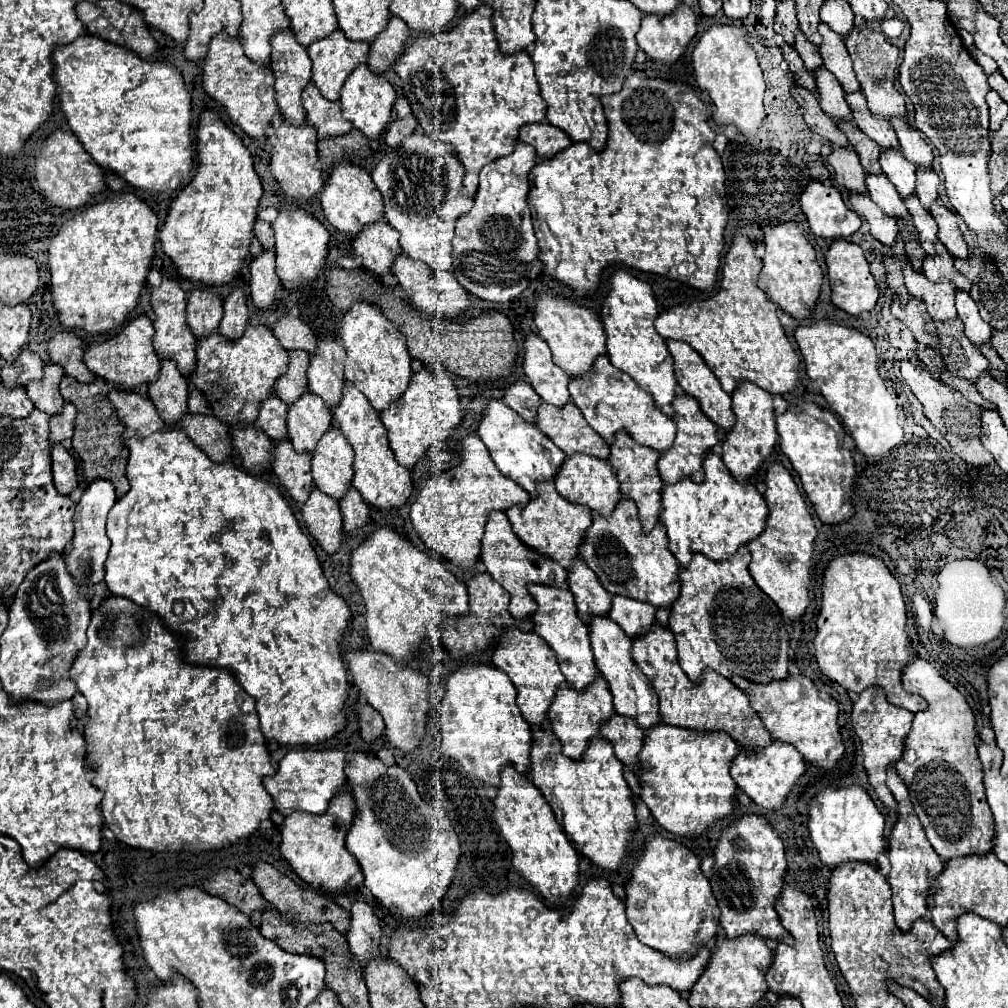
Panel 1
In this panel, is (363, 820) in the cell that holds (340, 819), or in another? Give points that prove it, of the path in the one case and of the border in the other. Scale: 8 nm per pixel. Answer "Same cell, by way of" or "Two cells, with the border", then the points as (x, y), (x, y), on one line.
Two cells, with the border (347, 786), (354, 796), (356, 810), (354, 820), (348, 829), (348, 833), (346, 833), (345, 844), (348, 851), (358, 861), (364, 875)

